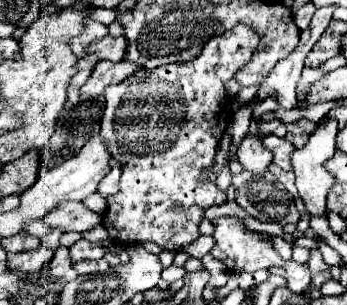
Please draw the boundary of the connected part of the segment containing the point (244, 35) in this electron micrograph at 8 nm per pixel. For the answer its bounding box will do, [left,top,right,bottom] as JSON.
[100,25,258,251]

